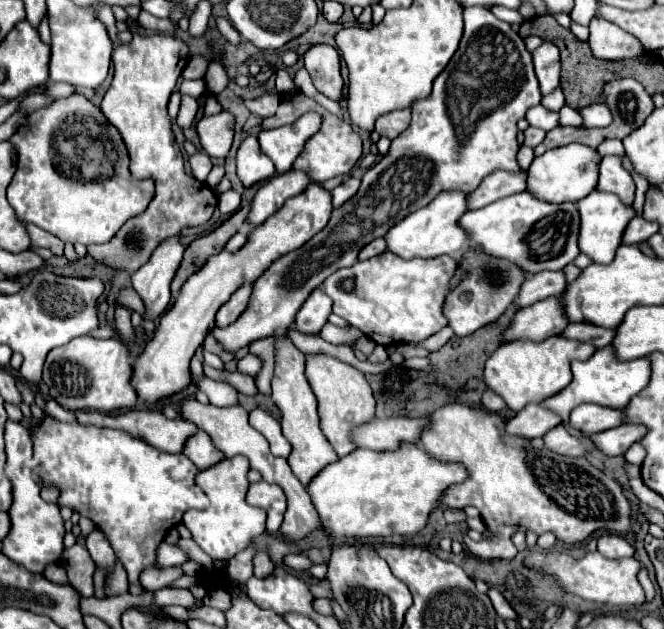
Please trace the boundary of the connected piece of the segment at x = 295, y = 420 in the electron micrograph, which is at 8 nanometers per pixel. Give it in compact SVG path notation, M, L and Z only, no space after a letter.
M286 336L276 342L276 368L274 368L274 382L272 382L272 400L282 412L282 432L286 440L292 444L292 454L288 456L288 464L292 466L296 478L308 486L310 478L314 478L324 466L336 462L338 456L332 450L330 442L324 438L320 430L320 416L316 408L316 396L306 380L306 354L302 354Z

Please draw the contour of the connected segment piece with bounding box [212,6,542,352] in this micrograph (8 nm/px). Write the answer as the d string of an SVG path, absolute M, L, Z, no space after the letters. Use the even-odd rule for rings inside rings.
M484 6L464 8L464 36L462 36L462 42L456 54L452 56L444 72L440 72L440 76L434 80L434 88L430 96L426 100L416 100L412 104L410 126L398 138L392 140L388 154L382 156L380 162L376 162L364 172L358 194L352 196L340 208L332 210L332 218L326 224L326 228L322 228L302 248L292 250L290 254L284 254L278 260L274 260L270 268L254 282L254 292L250 296L246 312L234 324L226 328L214 328L212 334L224 344L228 352L238 352L240 348L252 344L254 340L268 338L276 332L284 334L286 328L294 322L296 312L302 308L310 292L318 288L322 280L326 280L330 274L334 274L340 268L352 266L358 258L358 252L368 242L372 242L374 238L386 236L386 232L394 224L404 220L410 212L416 212L418 208L430 204L430 200L434 200L444 190L474 192L474 188L478 188L484 176L488 176L494 170L518 172L520 166L516 162L516 154L520 146L516 140L516 134L518 134L516 122L524 118L530 106L540 104L540 100L542 100L542 94L540 94L538 80L534 74L532 54L526 50L524 40L518 36L518 32L514 32L510 24L498 20ZM408 166L434 166L434 168L430 168L430 174L424 178L426 184L422 186L420 184L422 180L414 178L418 176L420 170L412 168L416 170L416 174L414 172L410 174Z

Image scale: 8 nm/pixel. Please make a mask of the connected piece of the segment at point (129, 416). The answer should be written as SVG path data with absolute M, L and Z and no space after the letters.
M144 408L144 410L126 410L122 414L116 414L116 416L110 416L110 414L102 414L102 412L96 412L96 410L78 410L76 412L76 420L80 424L94 424L94 426L106 426L106 428L120 428L120 430L126 430L130 432L132 436L138 436L142 440L146 440L148 444L164 450L164 452L182 452L184 448L184 442L188 436L196 434L198 428L194 424L188 424L186 420L170 420L166 418L158 408Z

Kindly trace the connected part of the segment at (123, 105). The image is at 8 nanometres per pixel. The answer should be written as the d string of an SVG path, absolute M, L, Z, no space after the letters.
M172 34L134 38L128 46L120 44L114 48L112 62L114 80L104 94L100 110L110 124L118 128L130 152L130 174L134 178L152 178L156 194L150 206L142 214L130 218L110 242L90 244L88 254L100 264L132 274L146 264L154 246L158 246L164 238L180 232L182 228L206 224L214 214L216 198L210 188L204 188L202 182L184 172L184 158L178 158L180 150L174 142L172 118L168 116L170 94L188 64L186 44Z

